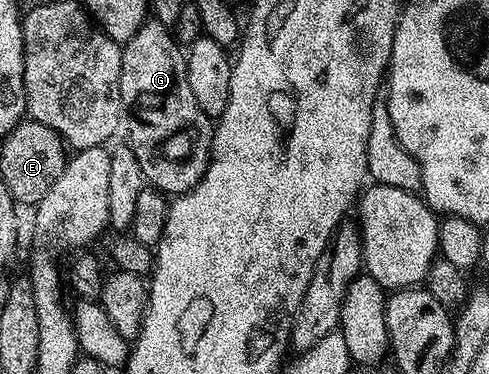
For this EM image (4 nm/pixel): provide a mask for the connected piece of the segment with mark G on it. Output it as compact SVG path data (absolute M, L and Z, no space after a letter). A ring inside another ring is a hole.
M149 17L138 28L138 32L134 32L131 40L123 43L122 46L122 72L120 73L120 105L122 107L123 117L126 119L126 130L128 126L127 145L132 147L134 156L138 156L138 164L142 164L142 172L145 179L155 189L163 192L168 196L179 196L192 190L202 180L202 176L206 172L206 168L212 162L212 132L214 129L213 119L206 116L206 112L202 112L202 108L198 108L198 100L194 100L194 92L190 92L190 84L186 80L186 64L188 59L185 51L182 49L181 43L177 42L173 31L165 24L160 23L156 18Z

